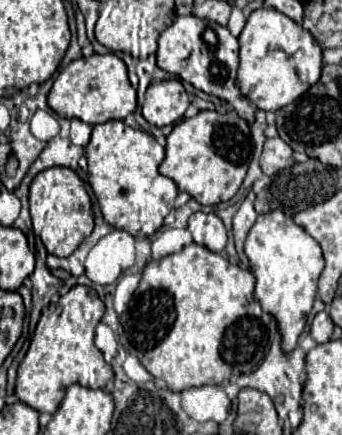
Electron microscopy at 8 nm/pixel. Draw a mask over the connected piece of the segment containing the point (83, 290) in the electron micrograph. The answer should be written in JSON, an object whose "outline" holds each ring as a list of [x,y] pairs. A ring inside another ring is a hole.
{"outline":[[[76,284],[68,294],[60,296],[56,304],[42,310],[38,326],[32,334],[30,348],[18,366],[16,396],[20,402],[38,412],[54,414],[70,384],[86,388],[106,388],[114,378],[114,370],[104,362],[102,352],[94,346],[94,328],[104,316],[104,302],[90,286]]]}

